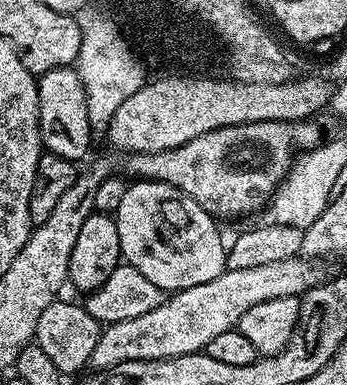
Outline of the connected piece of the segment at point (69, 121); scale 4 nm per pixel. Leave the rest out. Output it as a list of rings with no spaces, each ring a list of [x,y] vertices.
[[[76,67],[56,68],[44,72],[37,81],[37,93],[42,149],[51,154],[59,154],[59,158],[81,162],[89,152],[89,143],[95,139],[95,133],[87,118],[87,94],[83,90],[83,82]]]

